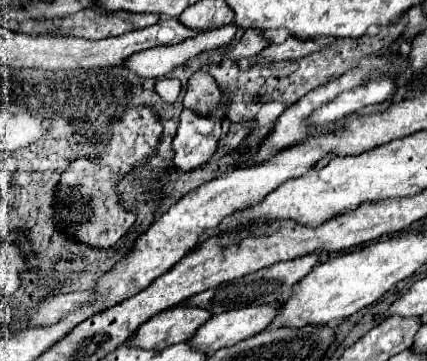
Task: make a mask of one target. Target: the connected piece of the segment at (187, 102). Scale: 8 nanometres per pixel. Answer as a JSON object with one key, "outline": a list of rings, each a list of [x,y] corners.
{"outline":[[[196,71],[190,79],[188,79],[188,89],[184,95],[184,107],[206,115],[212,109],[216,109],[222,101],[222,93],[218,83],[214,81],[214,77],[206,71]]]}

